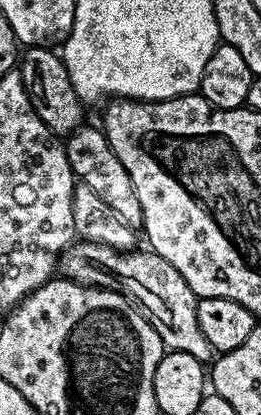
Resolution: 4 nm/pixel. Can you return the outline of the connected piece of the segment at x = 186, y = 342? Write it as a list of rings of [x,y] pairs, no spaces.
[[[77,240],[61,253],[59,270],[73,282],[84,286],[101,286],[105,290],[118,290],[124,294],[153,323],[166,351],[187,352],[187,356],[195,356],[195,360],[212,363],[215,351],[207,336],[203,336],[203,328],[199,328],[197,294],[191,292],[187,280],[183,280],[183,276],[179,276],[179,272],[175,272],[175,268],[171,268],[163,256],[148,248],[142,250],[140,254],[137,248],[116,250],[107,244]]]

